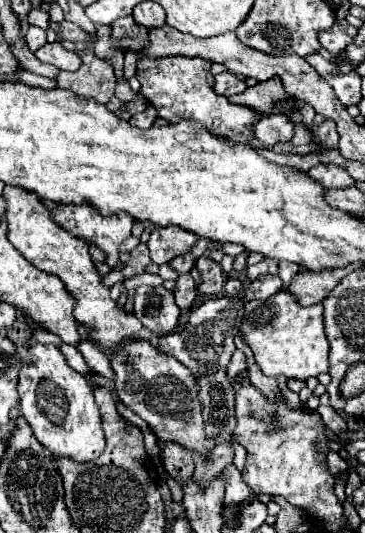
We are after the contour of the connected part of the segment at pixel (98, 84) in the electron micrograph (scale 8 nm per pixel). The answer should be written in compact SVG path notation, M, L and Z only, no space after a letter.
M88 41L88 47L78 51L82 67L74 73L62 71L56 77L58 87L70 89L82 97L94 97L98 103L108 103L114 97L116 75L110 63L98 59L92 49L94 41Z

